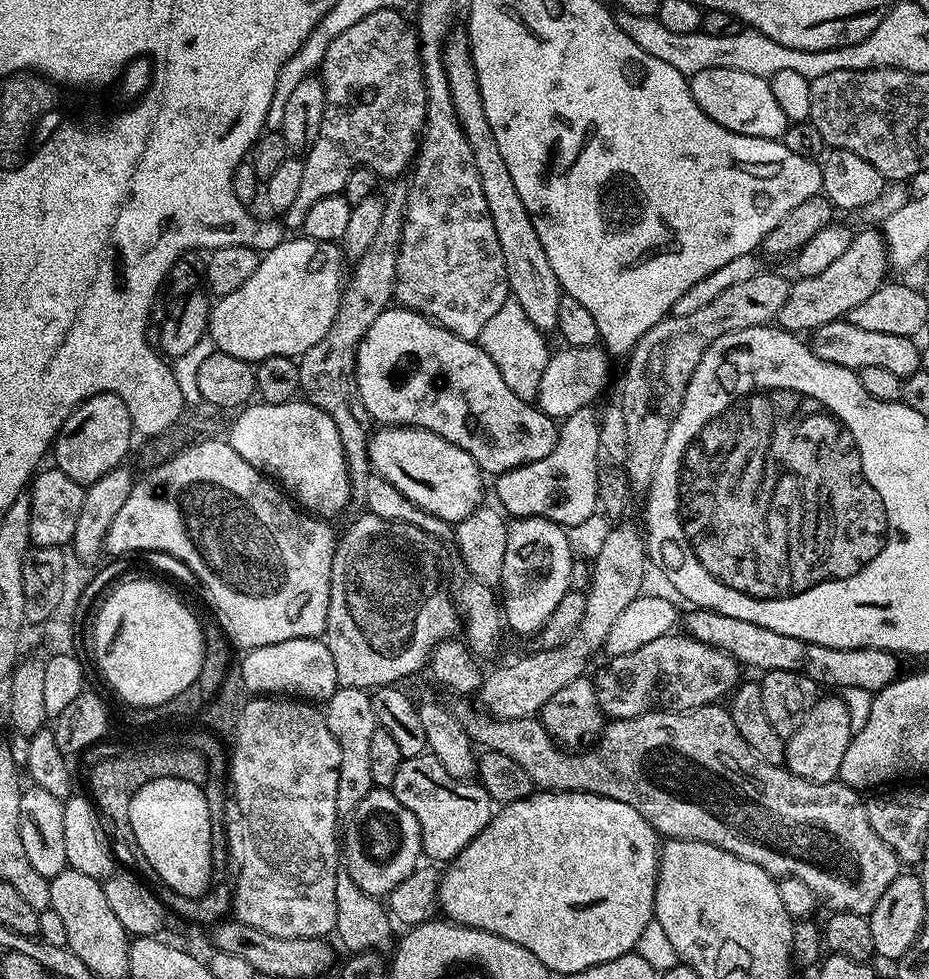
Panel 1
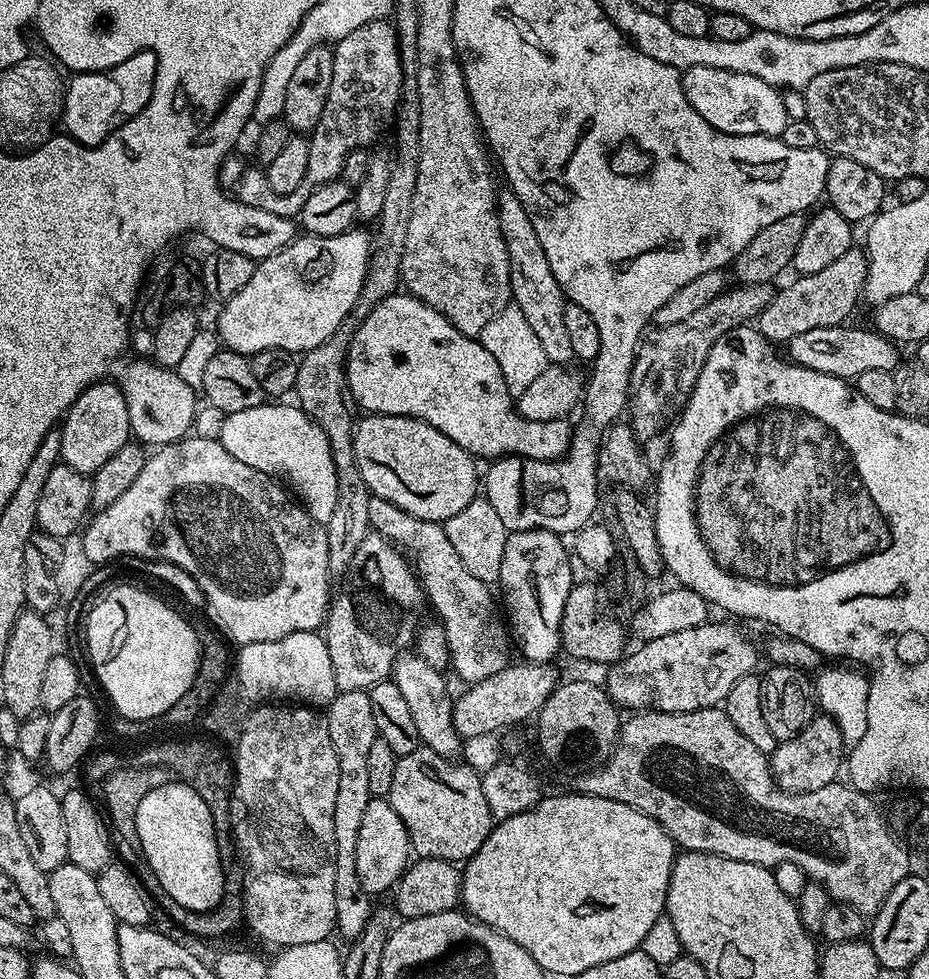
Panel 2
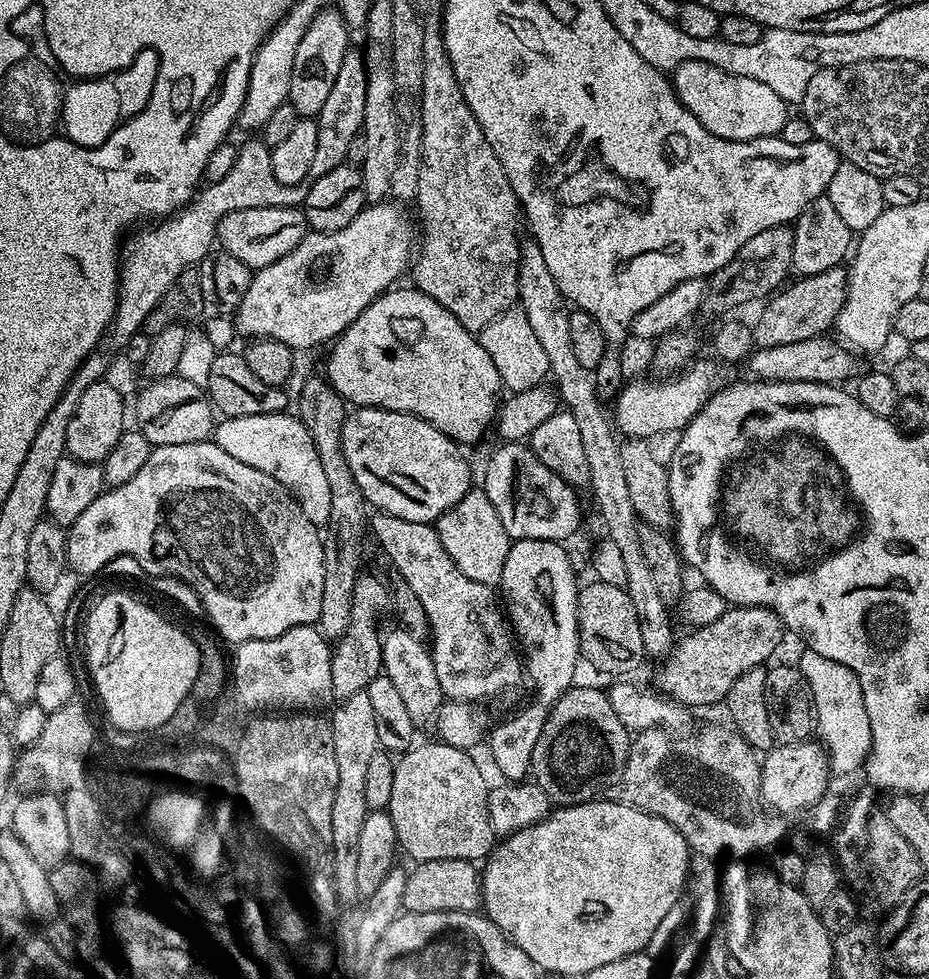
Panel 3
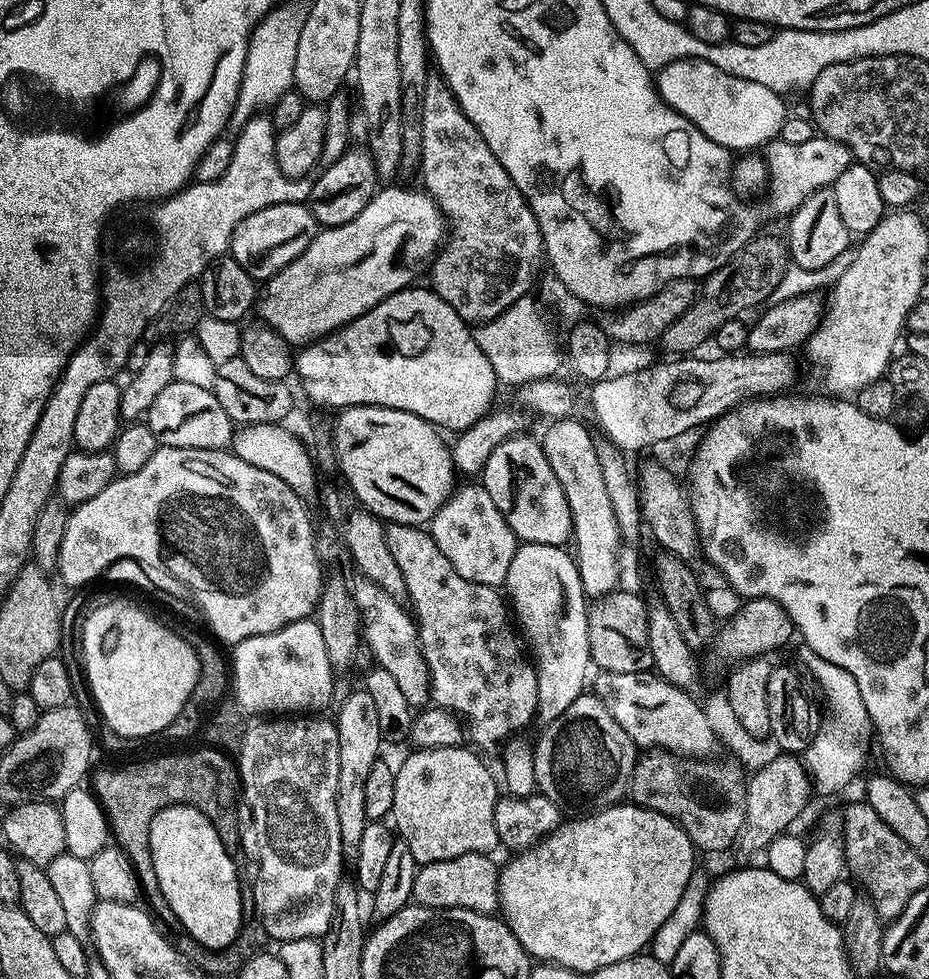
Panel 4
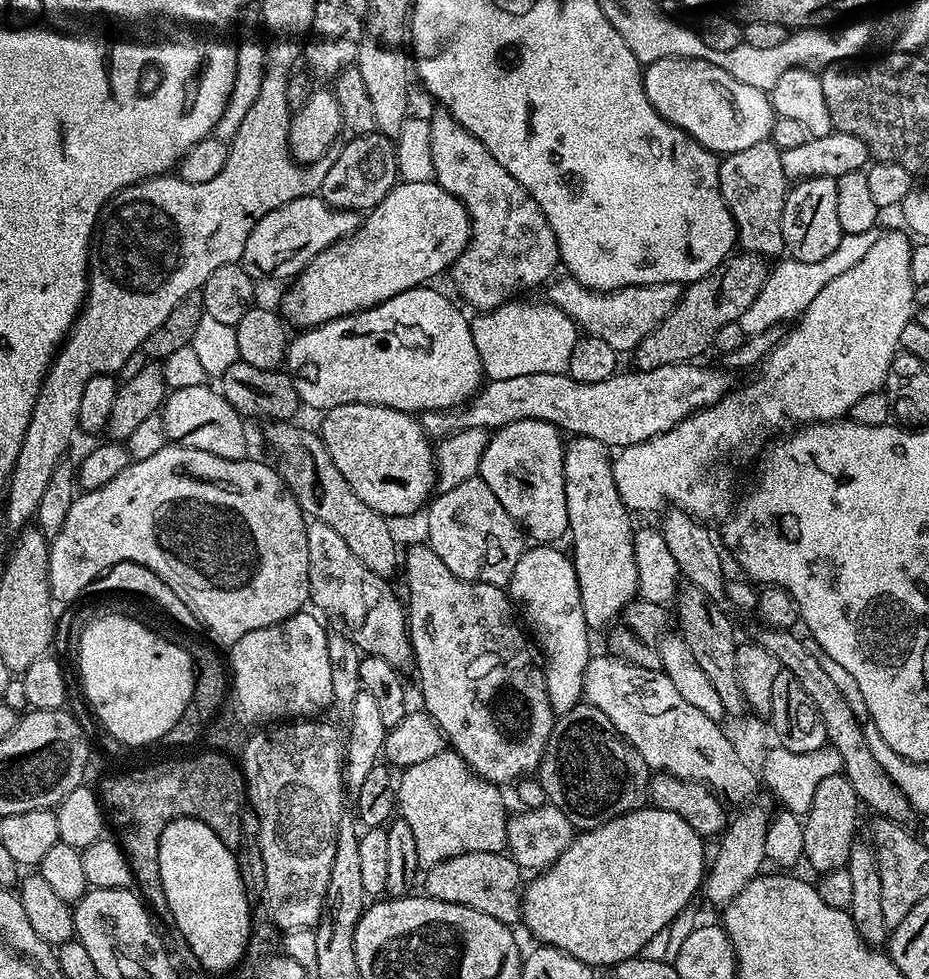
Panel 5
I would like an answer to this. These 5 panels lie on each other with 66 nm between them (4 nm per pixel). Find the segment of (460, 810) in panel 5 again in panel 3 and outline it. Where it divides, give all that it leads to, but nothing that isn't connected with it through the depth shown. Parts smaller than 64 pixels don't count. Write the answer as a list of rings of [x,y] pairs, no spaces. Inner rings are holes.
[[[443,742],[435,743],[417,743],[396,760],[394,787],[386,811],[396,827],[397,845],[412,862],[442,858],[483,861],[498,840],[495,830],[490,826],[488,813],[489,781],[484,781],[484,772],[476,765],[471,751]]]

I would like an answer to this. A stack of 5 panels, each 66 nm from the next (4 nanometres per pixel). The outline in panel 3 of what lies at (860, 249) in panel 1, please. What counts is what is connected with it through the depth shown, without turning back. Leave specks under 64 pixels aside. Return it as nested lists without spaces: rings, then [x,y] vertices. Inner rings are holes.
[[[831,267],[830,270],[824,271],[822,274],[803,276],[796,279],[797,281],[792,284],[789,283],[786,287],[783,287],[780,291],[777,291],[764,305],[764,310],[761,312],[760,316],[757,318],[756,322],[752,324],[752,336],[753,343],[759,348],[769,348],[770,346],[782,346],[787,343],[802,342],[806,338],[812,338],[816,336],[821,336],[827,333],[836,322],[838,314],[841,312],[842,303],[845,301],[845,290],[847,288],[847,269],[845,267]]]

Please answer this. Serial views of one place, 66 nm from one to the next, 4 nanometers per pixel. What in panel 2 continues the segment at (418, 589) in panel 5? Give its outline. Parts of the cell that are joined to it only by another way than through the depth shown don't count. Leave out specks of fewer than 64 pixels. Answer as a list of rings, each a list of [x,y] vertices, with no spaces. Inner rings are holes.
[[[369,499],[370,528],[373,533],[385,536],[410,561],[424,590],[427,603],[436,611],[435,619],[444,625],[446,642],[449,644],[451,671],[464,679],[465,685],[477,684],[490,674],[507,668],[510,663],[510,632],[505,621],[496,613],[498,600],[492,597],[493,589],[483,584],[466,566],[454,550],[450,538],[446,538],[443,523],[414,518],[406,514],[394,502]]]

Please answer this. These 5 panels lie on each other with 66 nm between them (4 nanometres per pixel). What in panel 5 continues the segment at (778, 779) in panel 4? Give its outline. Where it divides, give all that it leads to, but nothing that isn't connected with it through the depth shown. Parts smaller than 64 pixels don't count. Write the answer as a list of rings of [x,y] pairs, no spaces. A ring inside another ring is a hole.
[[[749,803],[747,807],[740,810],[745,810],[745,812],[738,813],[733,820],[731,817],[719,837],[716,851],[707,865],[702,883],[702,896],[704,894],[712,904],[723,906],[732,903],[733,899],[755,876],[761,875],[763,868],[760,867],[766,864],[764,847],[766,846],[766,830],[768,829],[770,812],[756,803]]]

